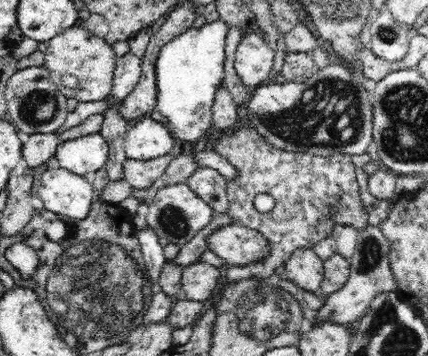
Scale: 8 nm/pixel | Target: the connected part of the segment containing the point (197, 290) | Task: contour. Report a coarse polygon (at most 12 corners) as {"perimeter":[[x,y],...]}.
{"perimeter":[[200,261],[184,267],[182,289],[204,302],[221,269]]}

